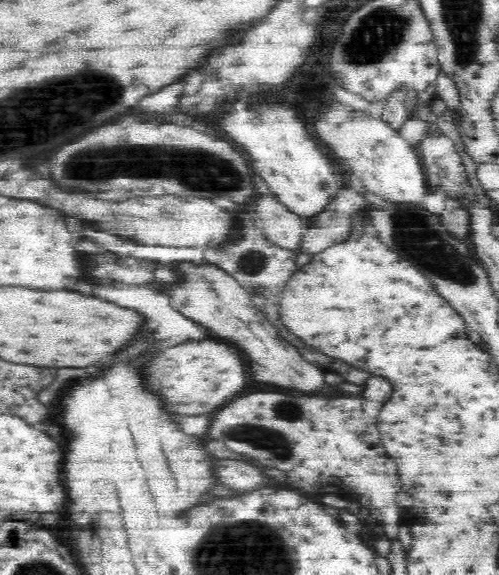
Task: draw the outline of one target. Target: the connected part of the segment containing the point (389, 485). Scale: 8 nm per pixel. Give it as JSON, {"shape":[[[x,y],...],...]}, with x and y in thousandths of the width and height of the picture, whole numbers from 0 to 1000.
{"shape":[[[511,680],[471,690],[463,701],[431,715],[415,757],[435,770],[515,798],[531,812],[551,812],[575,823],[587,847],[615,857],[671,857],[683,868],[699,868],[739,887],[745,899],[772,915],[774,929],[796,937],[808,887],[796,877],[796,857],[806,854],[796,803],[776,791],[762,765],[760,722],[768,703],[731,690],[675,683],[559,683],[559,680]]]}

